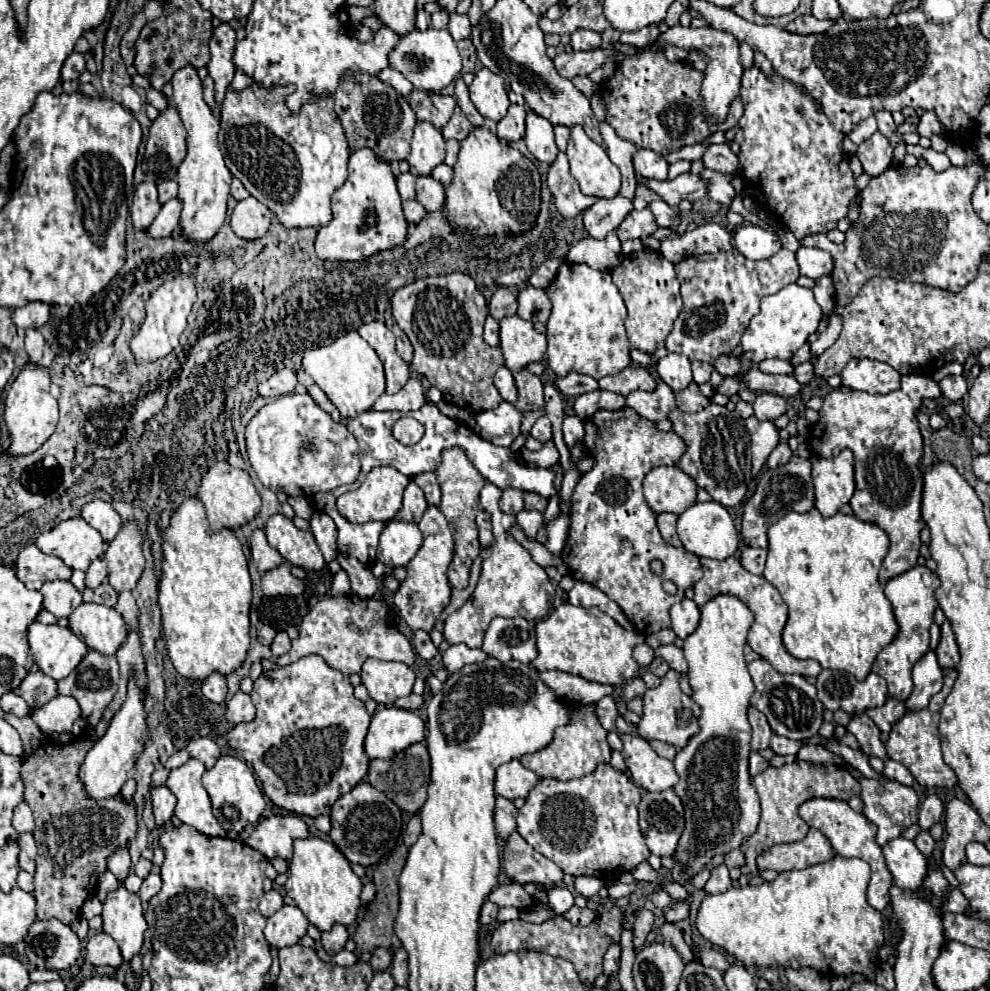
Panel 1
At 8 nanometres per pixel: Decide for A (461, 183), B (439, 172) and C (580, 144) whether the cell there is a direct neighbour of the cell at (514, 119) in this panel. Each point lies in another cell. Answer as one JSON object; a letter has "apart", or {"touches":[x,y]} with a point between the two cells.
{"A":{"touches":[501,139]},"B":"apart","C":"apart"}

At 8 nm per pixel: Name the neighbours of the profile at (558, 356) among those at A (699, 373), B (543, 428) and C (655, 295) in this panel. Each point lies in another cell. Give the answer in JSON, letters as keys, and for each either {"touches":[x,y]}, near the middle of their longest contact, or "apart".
{"A":"apart","B":"apart","C":{"touches":[625,306]}}

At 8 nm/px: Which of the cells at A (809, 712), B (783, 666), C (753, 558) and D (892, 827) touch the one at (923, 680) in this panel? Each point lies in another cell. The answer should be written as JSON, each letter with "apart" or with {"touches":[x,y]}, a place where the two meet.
{"A":"apart","B":"apart","C":"apart","D":"apart"}

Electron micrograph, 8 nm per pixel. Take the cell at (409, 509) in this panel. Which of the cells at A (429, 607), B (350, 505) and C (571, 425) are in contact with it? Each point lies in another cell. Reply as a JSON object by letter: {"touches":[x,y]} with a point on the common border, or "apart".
{"A":{"touches":[423,513]},"B":{"touches":[402,499]},"C":"apart"}

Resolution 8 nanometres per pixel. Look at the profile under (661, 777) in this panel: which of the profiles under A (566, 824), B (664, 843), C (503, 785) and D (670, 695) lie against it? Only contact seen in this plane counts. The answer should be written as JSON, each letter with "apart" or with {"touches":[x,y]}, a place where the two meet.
{"A":{"touches":[633,781]},"B":{"touches":[658,791]},"C":"apart","D":{"touches":[642,737]}}

